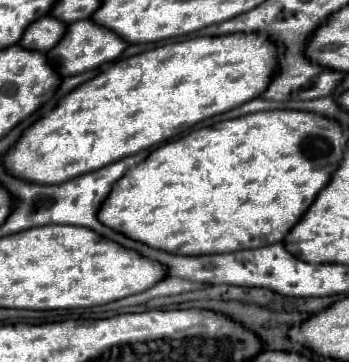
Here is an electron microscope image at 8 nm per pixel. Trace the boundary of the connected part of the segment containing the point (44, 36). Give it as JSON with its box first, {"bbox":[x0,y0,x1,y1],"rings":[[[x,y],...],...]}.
{"bbox":[20,16,66,52],"rings":[[[44,16],[36,20],[36,24],[28,26],[28,32],[24,32],[20,46],[28,50],[48,52],[52,46],[56,46],[56,40],[60,40],[60,34],[66,32],[66,24],[56,20],[54,16]]]}

